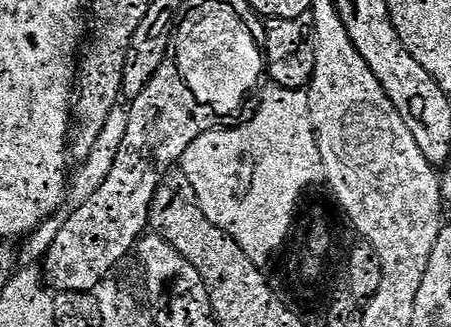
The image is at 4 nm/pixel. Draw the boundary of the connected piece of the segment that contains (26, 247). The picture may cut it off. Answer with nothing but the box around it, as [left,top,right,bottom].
[16,107,128,269]

